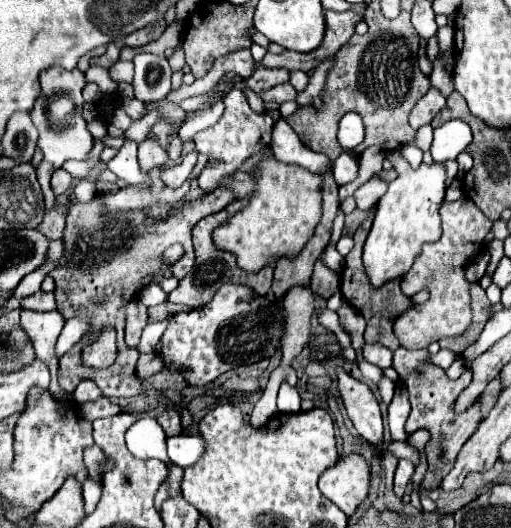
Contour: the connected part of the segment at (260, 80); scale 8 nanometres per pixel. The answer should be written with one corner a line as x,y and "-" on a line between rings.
258,68
258,70
256,70
250,78
246,78
244,82
246,82
246,86
248,86
252,92
262,94
262,92
270,90
272,86
286,82
286,80
288,80
288,76
290,76
290,72
288,72
288,70
284,70
284,68
276,68
276,70

